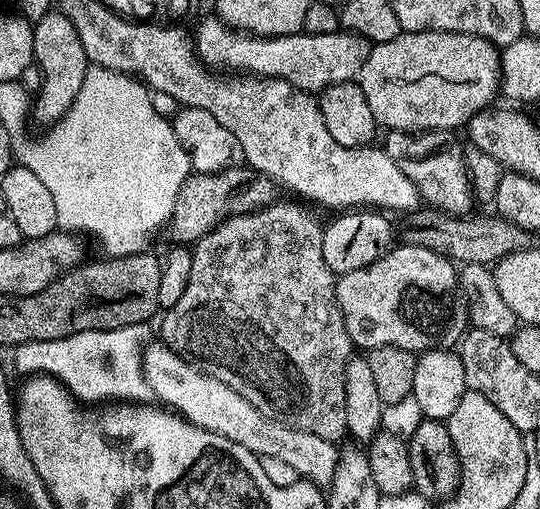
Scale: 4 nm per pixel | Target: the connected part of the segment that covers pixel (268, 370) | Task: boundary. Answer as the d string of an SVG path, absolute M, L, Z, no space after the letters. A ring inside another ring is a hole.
M223 170L217 174L191 174L186 177L186 181L180 186L180 190L174 199L174 206L170 209L168 217L168 228L174 236L179 236L179 241L190 242L188 240L198 240L201 236L206 236L198 245L193 245L191 258L191 274L187 278L187 285L180 295L179 301L171 308L165 309L162 320L162 336L167 348L176 355L193 364L201 372L207 372L212 378L218 378L228 386L232 386L241 396L248 398L252 406L256 406L264 415L276 420L291 424L293 428L308 430L312 434L320 434L320 438L341 441L341 436L347 435L345 422L345 368L352 357L352 341L350 335L346 333L346 328L342 324L342 317L336 311L334 303L334 280L329 267L324 262L322 253L322 230L323 225L318 224L318 220L309 212L305 203L297 199L278 200L275 204L270 204L267 208L262 208L259 212L246 212L254 204L254 199L258 192L250 188L247 192L238 192L238 176L234 170ZM225 212L246 212L243 216L230 216L223 224L217 224L218 216Z

